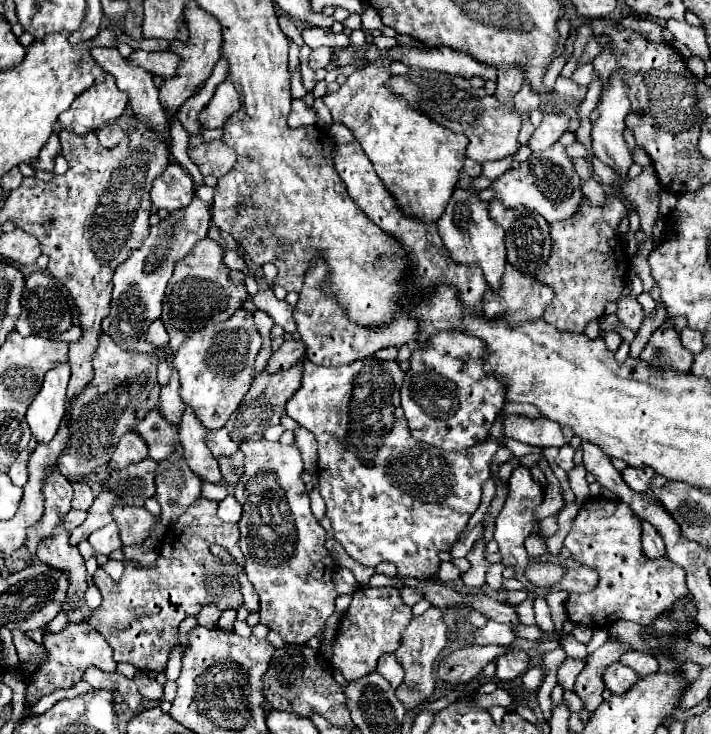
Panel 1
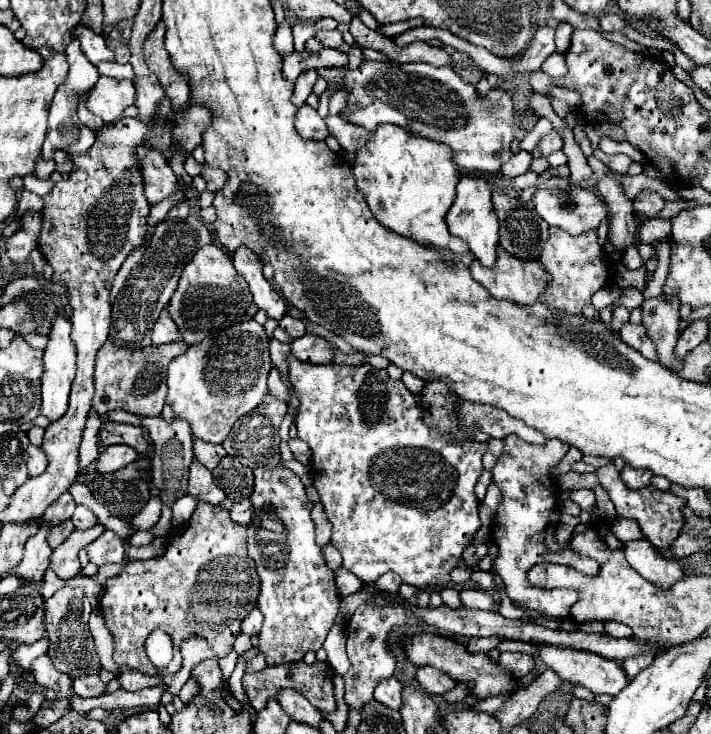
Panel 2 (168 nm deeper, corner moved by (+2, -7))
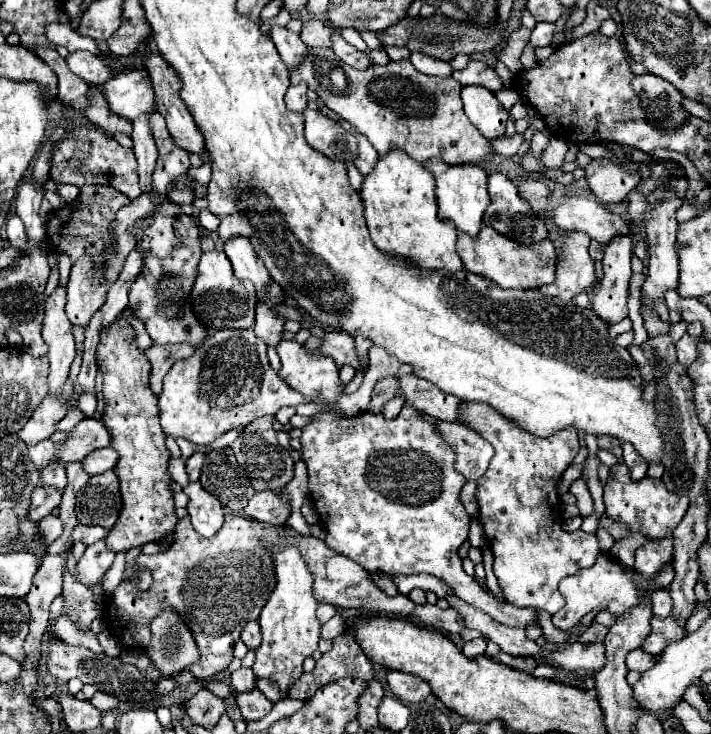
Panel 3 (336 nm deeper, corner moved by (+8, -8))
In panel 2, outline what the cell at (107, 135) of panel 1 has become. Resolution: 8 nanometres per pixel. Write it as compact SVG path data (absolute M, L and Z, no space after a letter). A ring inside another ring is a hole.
M82 99L80 105L78 105L78 115L80 115L80 121L82 121L86 127L90 127L94 133L100 131L100 127L102 127L102 119L96 117L96 115L90 115L90 111L86 111L86 107L84 107L84 99Z

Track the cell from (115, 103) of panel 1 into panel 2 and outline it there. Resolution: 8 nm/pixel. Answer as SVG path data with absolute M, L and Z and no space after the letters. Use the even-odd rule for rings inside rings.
M100 77L98 83L88 91L86 95L86 109L98 117L102 117L104 123L114 123L122 117L122 111L132 105L136 99L136 91L134 91L134 83L132 81L118 81L112 77Z

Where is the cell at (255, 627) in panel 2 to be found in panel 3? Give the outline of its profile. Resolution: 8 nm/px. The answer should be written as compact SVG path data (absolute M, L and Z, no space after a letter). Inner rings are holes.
M248 622L242 630L242 642L250 648L256 650L260 646L260 626L258 622Z

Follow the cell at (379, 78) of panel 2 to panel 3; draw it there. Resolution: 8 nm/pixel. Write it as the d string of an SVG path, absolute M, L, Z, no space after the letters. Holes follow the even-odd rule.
M310 48L308 58L304 58L300 66L294 66L290 70L290 82L300 84L300 80L308 82L308 86L332 112L336 112L342 120L350 122L358 134L366 136L380 156L384 156L390 148L400 148L416 162L438 158L446 164L474 164L492 152L490 140L486 140L472 126L472 122L468 122L468 116L464 114L460 98L462 84L454 78L426 76L418 72L410 60L398 60L386 66L370 66L368 70L356 70L340 62L332 48Z

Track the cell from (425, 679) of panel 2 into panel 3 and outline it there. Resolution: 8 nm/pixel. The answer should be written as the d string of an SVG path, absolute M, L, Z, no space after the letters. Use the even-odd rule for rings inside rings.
M390 670L390 672L386 672L386 682L388 682L390 692L398 700L408 702L408 704L422 702L422 700L426 700L430 696L428 682L424 682L418 676L412 676L412 674L404 674L404 672Z

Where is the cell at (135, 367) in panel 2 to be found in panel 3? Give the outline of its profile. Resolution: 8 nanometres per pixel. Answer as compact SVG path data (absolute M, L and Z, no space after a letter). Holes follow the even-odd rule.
M166 344L166 346L152 346L146 350L146 356L152 364L152 374L150 374L150 386L154 394L162 392L162 380L166 372L172 368L176 360L190 358L194 354L192 344Z

